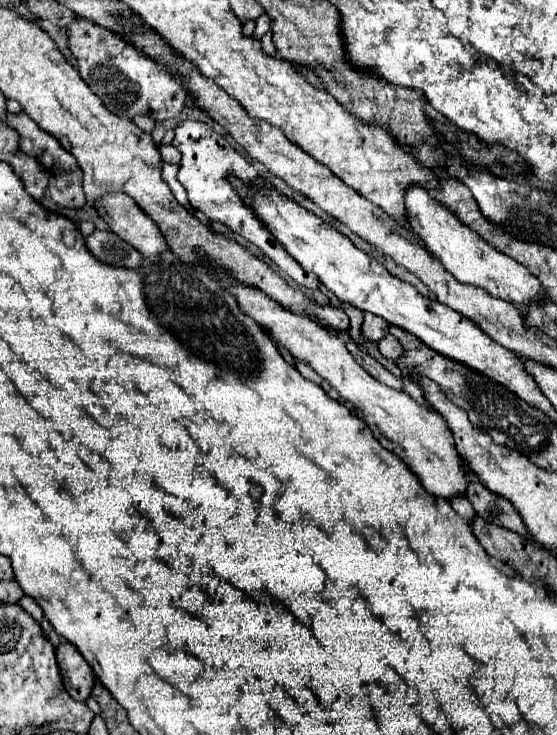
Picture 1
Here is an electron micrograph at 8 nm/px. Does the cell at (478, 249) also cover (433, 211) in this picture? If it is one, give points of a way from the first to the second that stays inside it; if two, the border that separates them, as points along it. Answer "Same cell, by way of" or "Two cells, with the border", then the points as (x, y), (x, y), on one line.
Same cell, by way of (436, 229)

